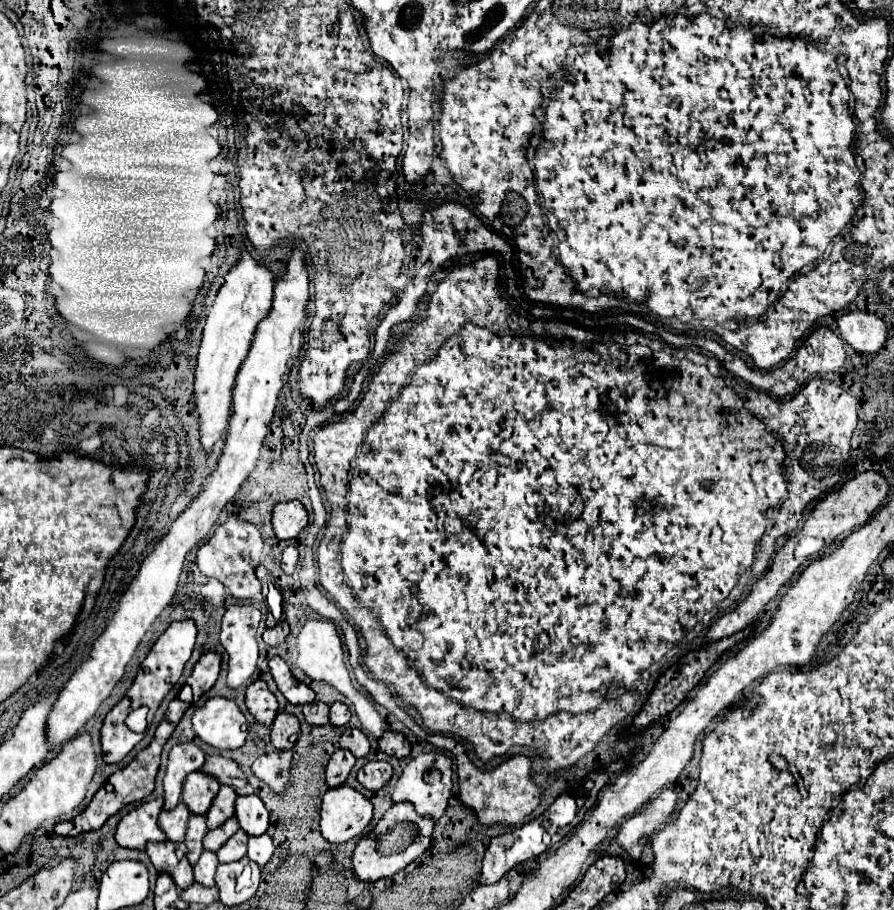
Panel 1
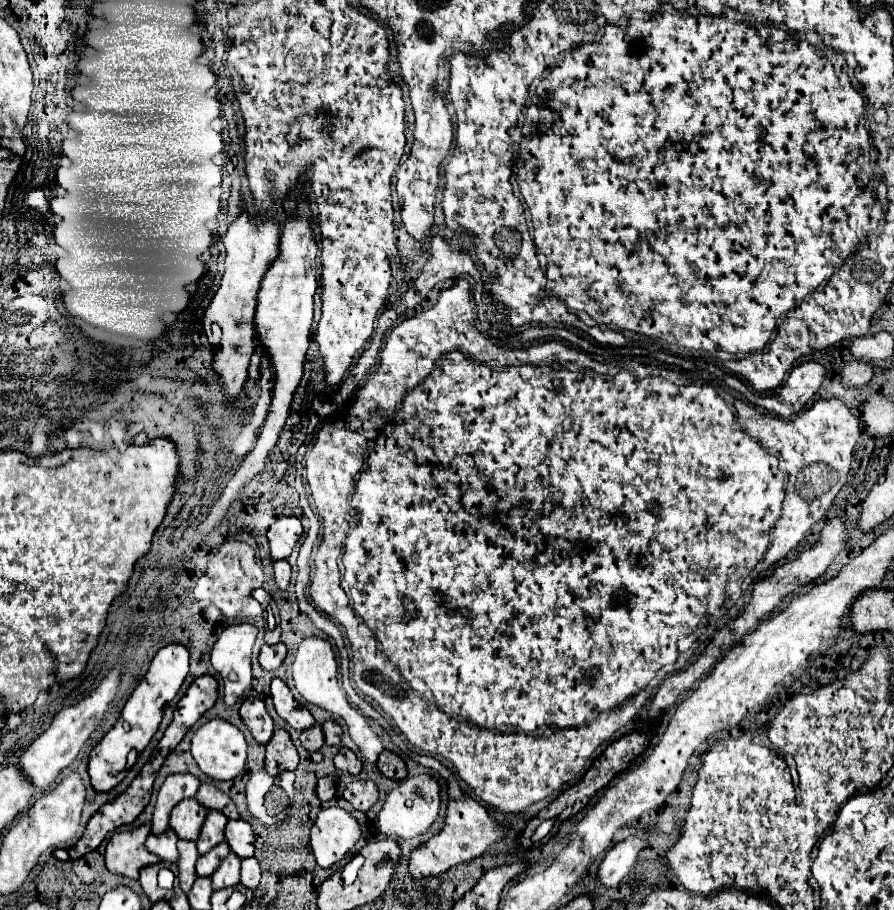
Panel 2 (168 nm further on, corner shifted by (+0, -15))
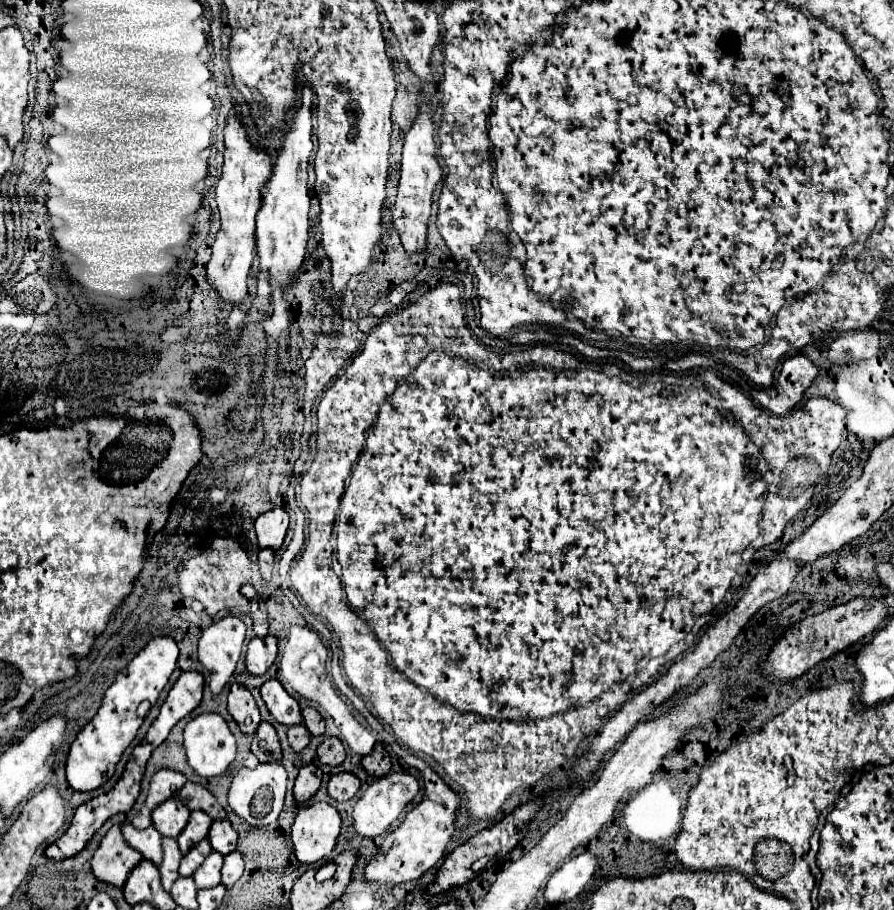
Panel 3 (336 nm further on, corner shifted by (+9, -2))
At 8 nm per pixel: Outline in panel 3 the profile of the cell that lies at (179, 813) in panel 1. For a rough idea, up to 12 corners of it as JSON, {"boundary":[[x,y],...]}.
{"boundary":[[154,825],[122,827],[126,843],[144,859],[160,865],[164,855],[162,835]]}

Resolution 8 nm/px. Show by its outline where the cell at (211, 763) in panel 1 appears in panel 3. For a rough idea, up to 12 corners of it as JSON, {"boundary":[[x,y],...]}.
{"boundary":[[188,781],[178,795],[190,811],[224,819],[226,811],[206,787]]}

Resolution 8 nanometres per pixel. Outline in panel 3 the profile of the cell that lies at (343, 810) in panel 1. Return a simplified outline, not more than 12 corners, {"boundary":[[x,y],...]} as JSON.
{"boundary":[[330,803],[302,807],[292,825],[300,863],[326,857],[342,815]]}

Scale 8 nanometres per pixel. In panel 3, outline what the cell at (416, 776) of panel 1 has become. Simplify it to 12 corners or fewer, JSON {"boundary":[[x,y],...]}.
{"boundary":[[410,773],[376,779],[354,805],[362,837],[388,831],[420,793]]}

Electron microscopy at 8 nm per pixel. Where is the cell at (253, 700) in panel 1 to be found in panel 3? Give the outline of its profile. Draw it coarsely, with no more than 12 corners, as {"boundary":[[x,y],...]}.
{"boundary":[[234,683],[228,711],[242,733],[254,733],[260,711],[252,693]]}

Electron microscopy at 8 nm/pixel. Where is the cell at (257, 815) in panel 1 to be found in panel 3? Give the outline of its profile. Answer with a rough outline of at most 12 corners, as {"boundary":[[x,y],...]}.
{"boundary":[[228,819],[210,827],[210,845],[226,855],[236,849],[238,833]]}

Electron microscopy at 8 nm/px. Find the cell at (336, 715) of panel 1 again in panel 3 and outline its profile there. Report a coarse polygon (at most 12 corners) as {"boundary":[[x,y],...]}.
{"boundary":[[314,707],[302,709],[304,725],[322,735],[326,723]]}

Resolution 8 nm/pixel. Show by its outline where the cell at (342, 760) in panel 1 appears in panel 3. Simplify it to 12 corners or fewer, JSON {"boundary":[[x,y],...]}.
{"boundary":[[304,765],[296,777],[294,797],[310,801],[322,783],[318,765]]}

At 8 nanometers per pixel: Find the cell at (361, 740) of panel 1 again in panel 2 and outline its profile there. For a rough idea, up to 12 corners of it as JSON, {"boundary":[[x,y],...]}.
{"boundary":[[341,748],[335,768],[347,774],[361,772],[353,750]]}

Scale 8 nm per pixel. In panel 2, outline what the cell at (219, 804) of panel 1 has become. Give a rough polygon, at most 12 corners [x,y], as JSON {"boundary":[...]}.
{"boundary":[[209,812],[197,838],[199,854],[225,840],[227,818]]}

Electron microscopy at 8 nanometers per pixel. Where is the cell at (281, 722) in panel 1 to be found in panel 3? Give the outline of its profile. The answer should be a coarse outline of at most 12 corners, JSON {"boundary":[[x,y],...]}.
{"boundary":[[272,723],[254,733],[252,753],[260,763],[280,761],[280,739]]}

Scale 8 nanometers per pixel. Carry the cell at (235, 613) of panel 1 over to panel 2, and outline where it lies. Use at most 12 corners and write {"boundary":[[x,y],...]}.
{"boundary":[[227,626],[211,664],[233,706],[251,688],[257,628]]}

